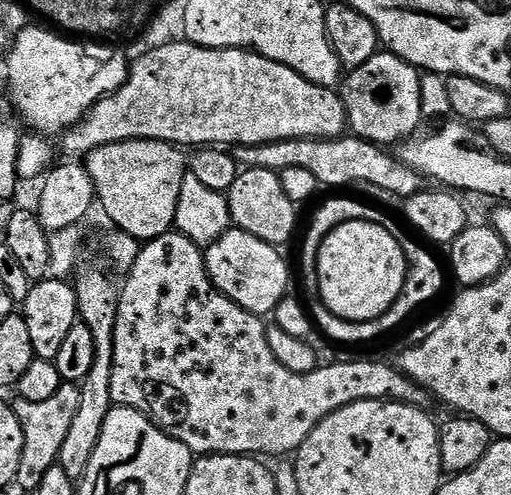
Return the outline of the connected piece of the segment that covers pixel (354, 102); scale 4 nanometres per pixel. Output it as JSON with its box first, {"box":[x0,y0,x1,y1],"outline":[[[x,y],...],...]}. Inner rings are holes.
{"box":[339,50,421,146],"outline":[[[388,50],[378,51],[363,66],[352,69],[339,88],[349,119],[348,131],[382,146],[397,146],[410,139],[421,124],[421,79],[418,69]]]}

